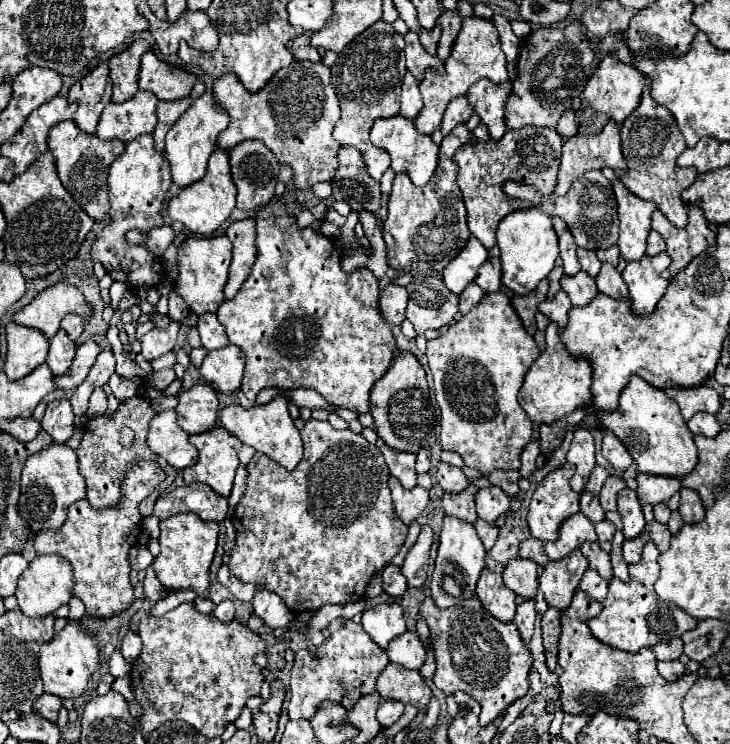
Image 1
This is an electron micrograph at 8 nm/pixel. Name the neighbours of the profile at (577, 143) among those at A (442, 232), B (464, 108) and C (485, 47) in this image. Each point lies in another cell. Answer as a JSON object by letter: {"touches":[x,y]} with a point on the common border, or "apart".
{"A":"apart","B":"apart","C":"apart"}

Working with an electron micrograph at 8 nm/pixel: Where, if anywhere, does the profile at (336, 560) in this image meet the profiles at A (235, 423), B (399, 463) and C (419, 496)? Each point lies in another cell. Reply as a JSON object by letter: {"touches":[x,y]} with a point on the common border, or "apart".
{"A":{"touches":[279,463]},"B":{"touches":[384,460]},"C":{"touches":[393,505]}}

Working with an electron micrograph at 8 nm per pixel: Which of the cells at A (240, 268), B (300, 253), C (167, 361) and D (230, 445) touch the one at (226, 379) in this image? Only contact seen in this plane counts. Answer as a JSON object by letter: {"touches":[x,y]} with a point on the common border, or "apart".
{"A":"apart","B":{"touches":[245,360]},"C":"apart","D":"apart"}

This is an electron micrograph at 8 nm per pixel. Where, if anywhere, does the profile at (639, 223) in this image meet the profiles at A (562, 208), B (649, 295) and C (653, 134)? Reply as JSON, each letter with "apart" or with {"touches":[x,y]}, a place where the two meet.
{"A":{"touches":[616,212]},"B":{"touches":[636,258]},"C":{"touches":[635,194]}}

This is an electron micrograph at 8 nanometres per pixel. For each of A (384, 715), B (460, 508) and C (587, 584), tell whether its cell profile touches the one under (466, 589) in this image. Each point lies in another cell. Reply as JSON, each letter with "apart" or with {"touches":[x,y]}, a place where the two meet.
{"A":"apart","B":{"touches":[459,518]},"C":"apart"}

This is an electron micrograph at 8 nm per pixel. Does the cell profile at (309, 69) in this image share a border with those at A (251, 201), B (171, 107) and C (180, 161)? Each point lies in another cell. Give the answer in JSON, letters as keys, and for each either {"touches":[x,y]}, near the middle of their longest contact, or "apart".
{"A":{"touches":[263,144]},"B":"apart","C":{"touches":[227,114]}}

